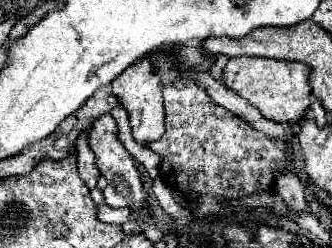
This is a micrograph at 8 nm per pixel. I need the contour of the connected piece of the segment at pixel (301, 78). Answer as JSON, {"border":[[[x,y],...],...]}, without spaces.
{"border":[[[232,57],[224,67],[224,85],[244,97],[252,107],[256,107],[264,119],[274,123],[298,121],[302,119],[312,105],[310,85],[308,85],[310,67],[296,61],[276,61],[264,57]]]}

